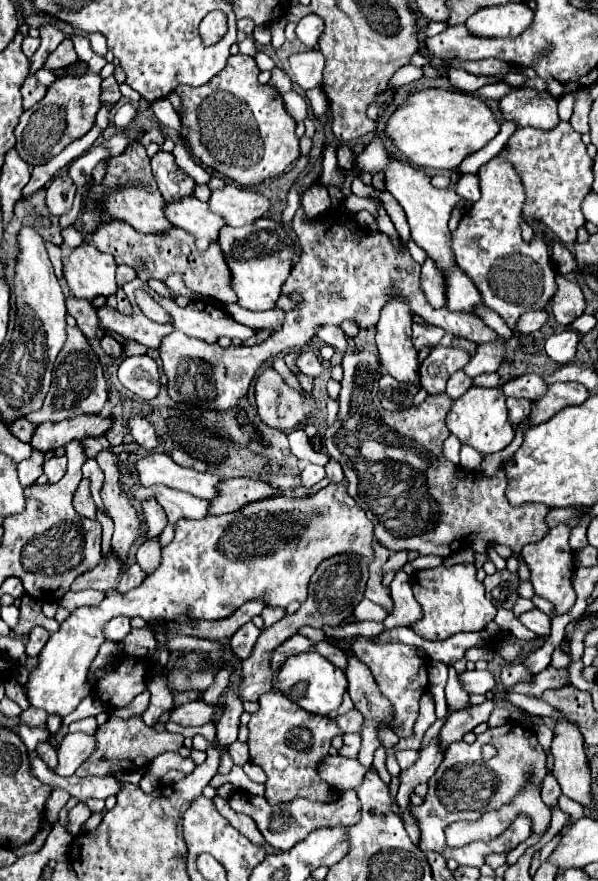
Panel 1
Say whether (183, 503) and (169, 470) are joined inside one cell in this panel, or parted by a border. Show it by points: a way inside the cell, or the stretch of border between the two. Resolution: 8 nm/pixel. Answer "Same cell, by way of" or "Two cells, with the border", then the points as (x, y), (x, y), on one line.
Two cells, with the border (137, 480), (143, 485), (163, 484), (168, 486), (168, 488), (175, 488), (176, 490), (181, 490), (182, 492), (192, 494), (192, 496), (209, 501)

